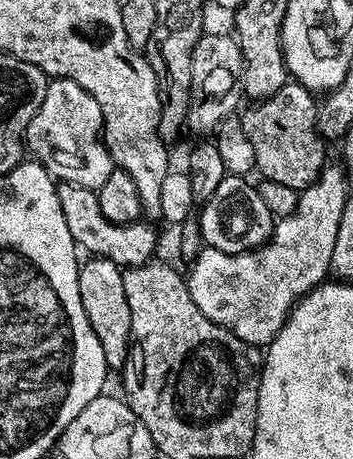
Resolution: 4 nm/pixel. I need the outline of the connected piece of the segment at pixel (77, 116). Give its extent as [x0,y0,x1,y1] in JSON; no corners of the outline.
[25,77,115,191]

